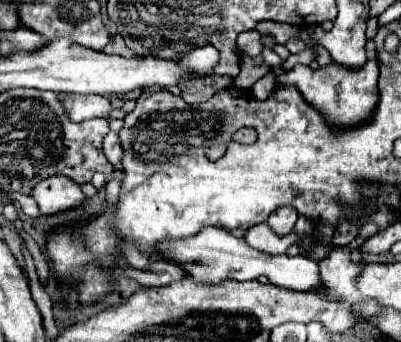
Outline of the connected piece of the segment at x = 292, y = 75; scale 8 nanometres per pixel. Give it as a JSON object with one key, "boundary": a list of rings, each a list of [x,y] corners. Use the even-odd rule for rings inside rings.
{"boundary":[[[369,59],[363,67],[355,69],[343,67],[339,63],[329,63],[327,67],[321,67],[317,71],[313,71],[309,65],[295,65],[291,71],[277,75],[277,85],[293,85],[301,89],[301,93],[305,93],[305,99],[317,105],[321,113],[329,113],[333,121],[361,121],[361,117],[365,117],[365,113],[369,113],[369,109],[377,105],[377,77],[377,61]]]}

